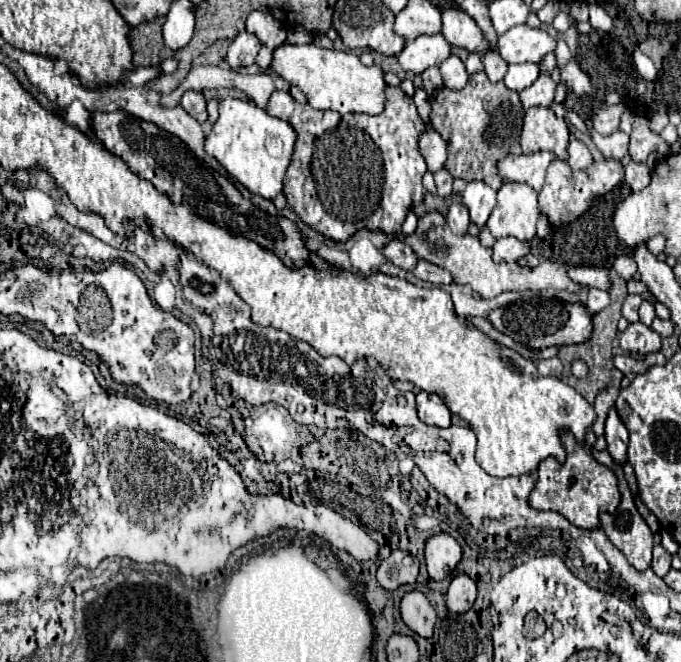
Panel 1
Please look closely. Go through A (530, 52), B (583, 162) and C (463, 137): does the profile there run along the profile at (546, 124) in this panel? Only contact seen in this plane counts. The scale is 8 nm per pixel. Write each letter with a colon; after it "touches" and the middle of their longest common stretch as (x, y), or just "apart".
A: apart
B: touches (567, 148)
C: touches (522, 126)

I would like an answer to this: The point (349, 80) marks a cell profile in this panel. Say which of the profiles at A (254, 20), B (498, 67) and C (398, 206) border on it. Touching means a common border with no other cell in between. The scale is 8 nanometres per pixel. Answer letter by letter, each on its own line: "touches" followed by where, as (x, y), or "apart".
A: touches (279, 44)
B: apart
C: touches (354, 112)

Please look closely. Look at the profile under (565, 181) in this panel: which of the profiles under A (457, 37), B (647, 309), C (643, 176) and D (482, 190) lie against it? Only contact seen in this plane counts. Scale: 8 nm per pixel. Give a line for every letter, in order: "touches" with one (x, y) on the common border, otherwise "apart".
A: apart
B: apart
C: touches (623, 174)
D: apart

